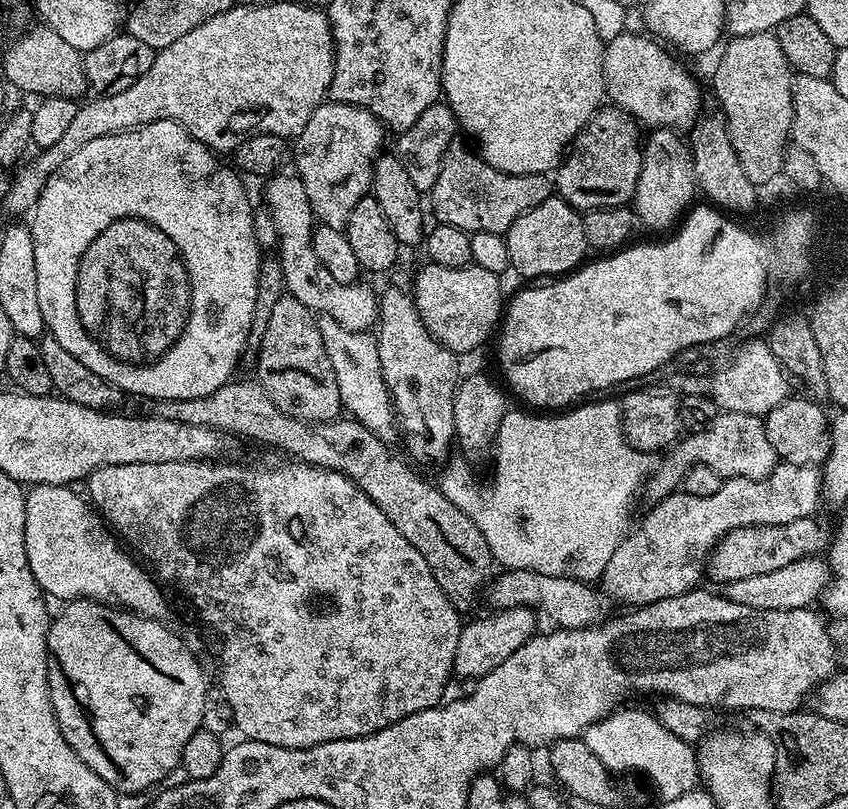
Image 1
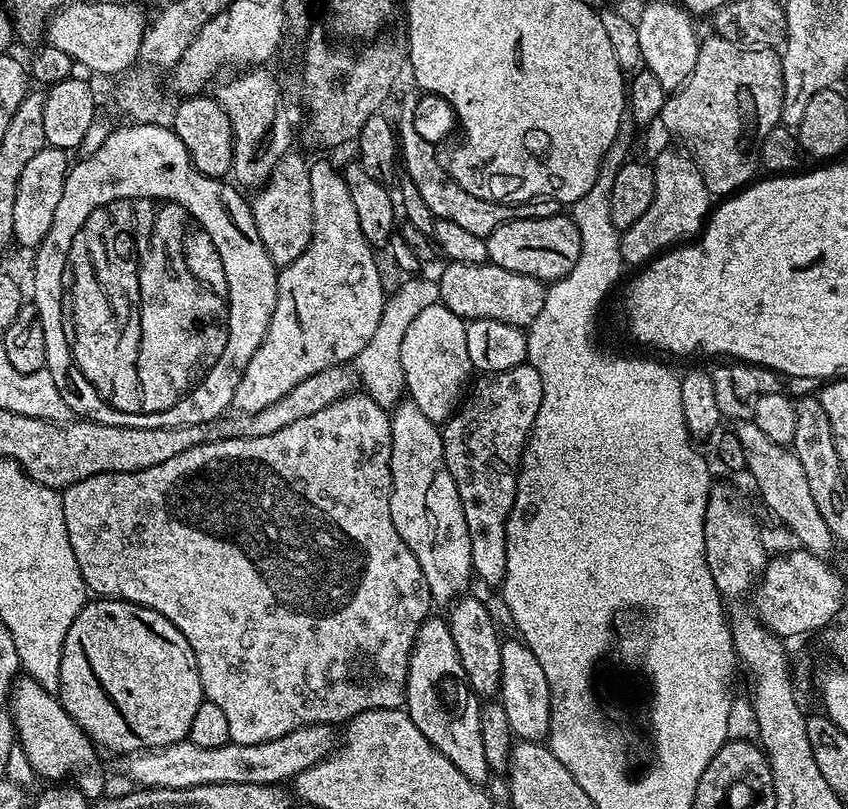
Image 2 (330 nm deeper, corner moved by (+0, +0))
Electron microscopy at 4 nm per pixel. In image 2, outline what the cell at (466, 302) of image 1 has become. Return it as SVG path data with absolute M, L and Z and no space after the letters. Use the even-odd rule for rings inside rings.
M453 264L443 265L444 273L438 276L440 286L440 303L465 322L490 318L498 322L506 322L510 326L527 329L528 325L538 318L538 310L542 310L542 302L546 291L543 280L535 280L526 274L514 274L510 270L502 270L502 266L493 264Z

